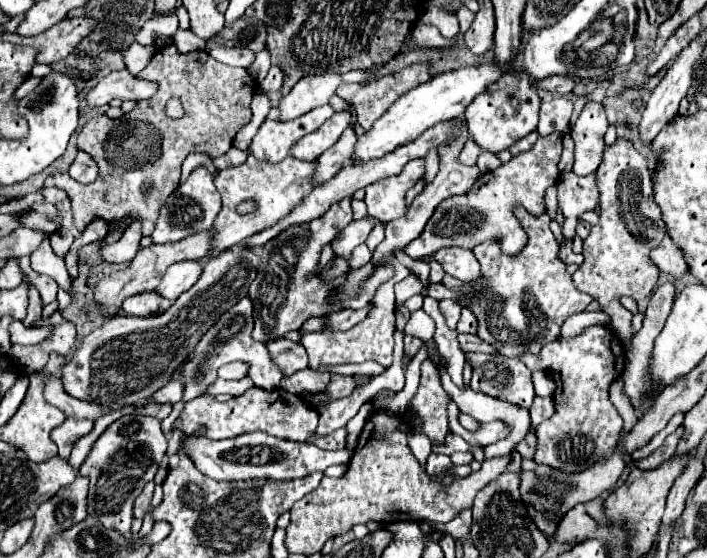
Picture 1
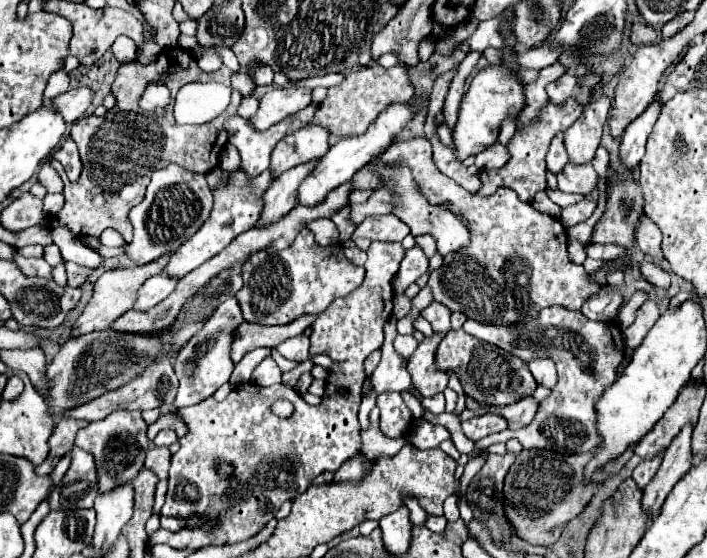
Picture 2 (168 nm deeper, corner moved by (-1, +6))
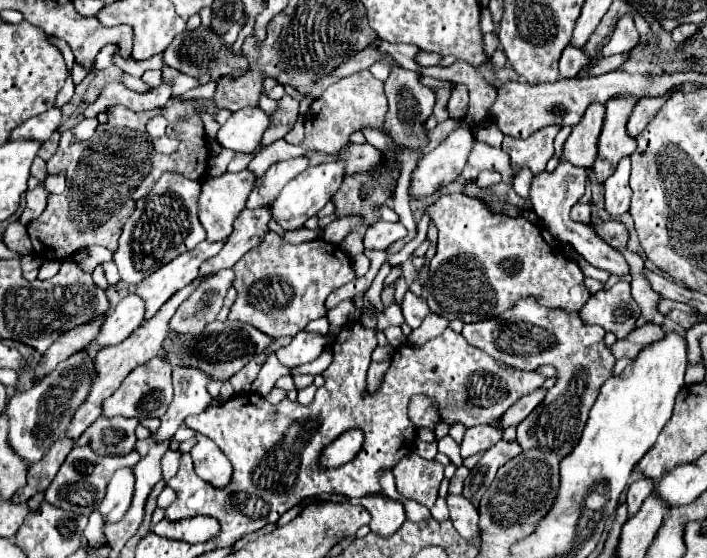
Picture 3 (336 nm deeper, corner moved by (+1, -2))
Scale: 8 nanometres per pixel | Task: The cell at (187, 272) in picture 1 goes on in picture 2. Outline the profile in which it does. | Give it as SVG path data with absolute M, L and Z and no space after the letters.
M166 273L150 277L142 285L142 289L138 291L138 299L134 303L134 309L146 311L146 309L154 307L156 303L160 303L162 299L166 299L174 291L174 285L178 285L178 281L180 281L178 277L166 277Z

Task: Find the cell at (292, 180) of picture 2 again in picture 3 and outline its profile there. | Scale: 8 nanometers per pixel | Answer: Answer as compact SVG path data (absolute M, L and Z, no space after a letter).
M268 207L244 209L236 217L234 231L226 239L222 251L218 255L214 255L212 259L204 261L204 265L200 265L200 275L206 277L212 273L218 273L220 269L232 267L248 249L256 247L262 241L262 237L268 233L266 223L270 219L272 219L272 215L270 215Z

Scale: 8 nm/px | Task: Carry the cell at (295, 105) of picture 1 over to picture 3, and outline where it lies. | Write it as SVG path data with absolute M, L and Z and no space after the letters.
M260 107L240 109L216 133L216 141L232 151L254 153L260 145L264 131L270 125L270 117Z

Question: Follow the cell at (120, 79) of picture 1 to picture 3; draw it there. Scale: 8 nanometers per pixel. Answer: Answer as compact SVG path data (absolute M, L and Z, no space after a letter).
M52 107L48 111L44 111L42 115L36 115L36 117L30 117L28 121L24 121L20 127L16 127L12 133L10 133L10 139L16 141L16 139L36 139L40 143L44 143L60 125L60 109L58 107Z

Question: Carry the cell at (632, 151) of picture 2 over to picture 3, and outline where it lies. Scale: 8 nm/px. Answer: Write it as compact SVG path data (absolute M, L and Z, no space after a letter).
M624 157L618 163L614 175L608 177L608 181L604 183L604 209L612 217L624 215L630 207L632 189L628 185L628 177L630 177L630 157Z

